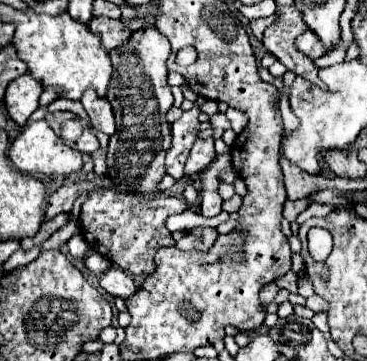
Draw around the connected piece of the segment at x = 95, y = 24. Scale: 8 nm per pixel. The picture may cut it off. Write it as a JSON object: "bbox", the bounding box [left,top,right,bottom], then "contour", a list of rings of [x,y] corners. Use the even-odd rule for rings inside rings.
{"bbox":[88,16,130,50],"contour":[[[100,16],[100,18],[92,18],[88,26],[90,26],[92,34],[100,36],[104,50],[112,50],[112,48],[120,46],[130,36],[130,28],[122,20],[112,20],[112,18]]]}

